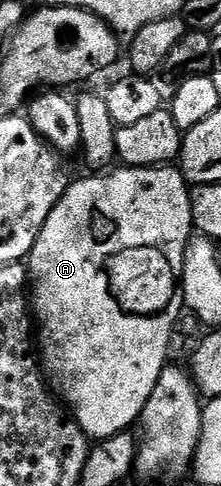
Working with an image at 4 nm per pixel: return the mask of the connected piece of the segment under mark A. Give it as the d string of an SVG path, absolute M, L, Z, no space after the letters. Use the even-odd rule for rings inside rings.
M172 165L131 166L120 169L89 176L93 178L81 178L78 182L70 181L65 187L65 194L55 204L51 216L47 216L27 259L27 274L31 279L31 306L39 323L39 358L43 363L44 377L90 440L126 433L130 429L129 425L132 422L134 425L140 419L143 408L151 396L151 388L155 388L162 368L167 365L168 358L165 357L169 354L169 341L173 338L173 329L181 318L181 310L183 314L186 309L185 254L189 251L189 239L195 230L191 186L186 182L180 169Z

